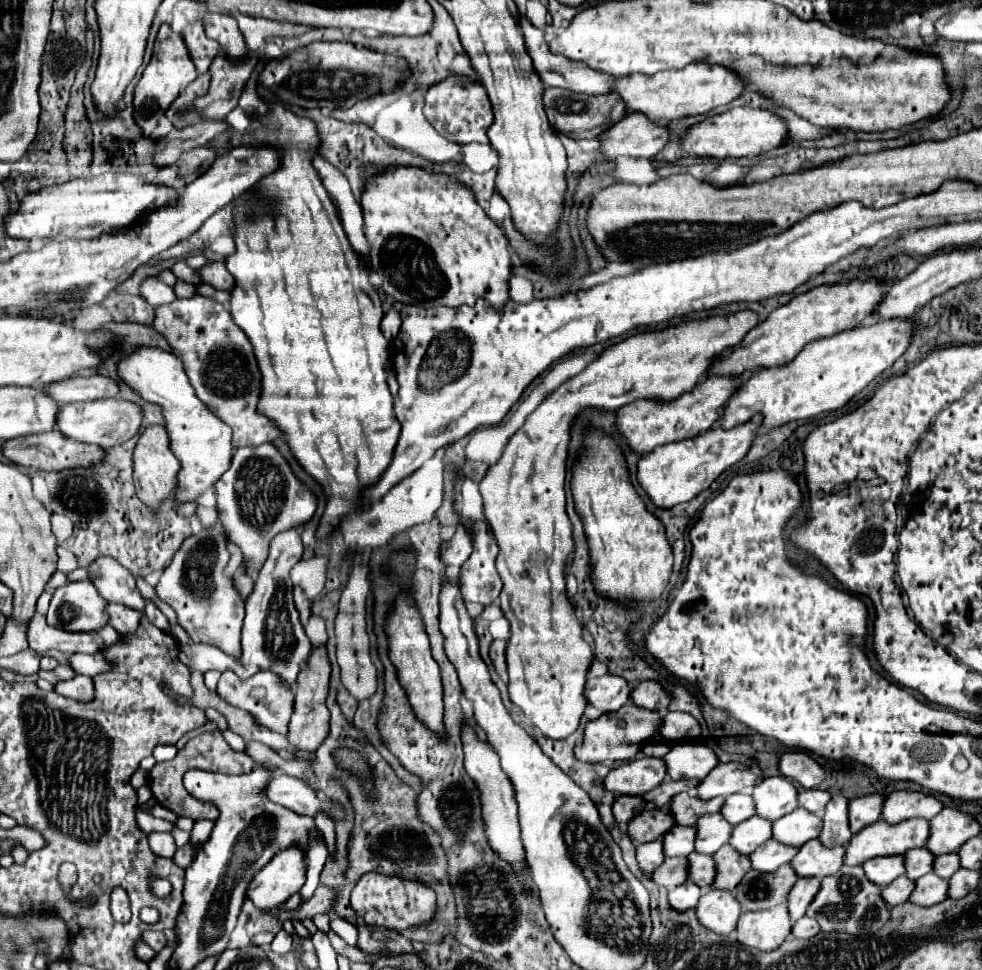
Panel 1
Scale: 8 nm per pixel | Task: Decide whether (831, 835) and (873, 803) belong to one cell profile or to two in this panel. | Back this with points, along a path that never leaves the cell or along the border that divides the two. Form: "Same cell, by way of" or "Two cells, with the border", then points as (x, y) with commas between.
Two cells, with the border (853, 799), (850, 802), (849, 809), (850, 830), (852, 831), (853, 835)

